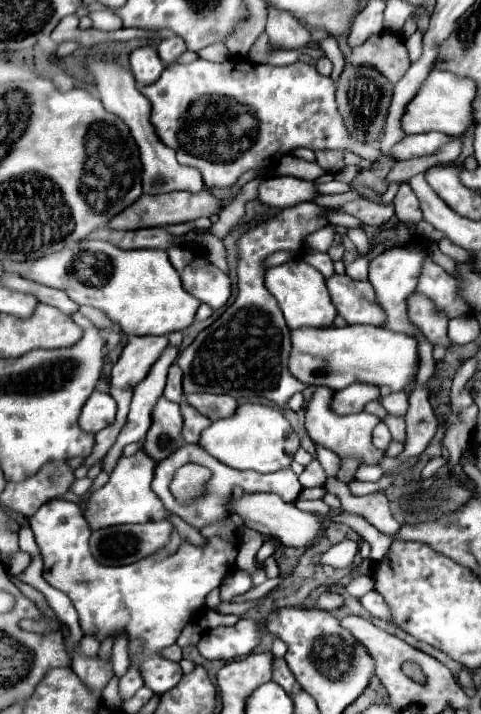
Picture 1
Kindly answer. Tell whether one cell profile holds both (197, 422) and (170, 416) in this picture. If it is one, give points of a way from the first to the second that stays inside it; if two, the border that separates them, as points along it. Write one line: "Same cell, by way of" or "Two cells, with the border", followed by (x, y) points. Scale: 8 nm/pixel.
Two cells, with the border (180, 403), (181, 414), (184, 420), (182, 437), (184, 438), (185, 444)

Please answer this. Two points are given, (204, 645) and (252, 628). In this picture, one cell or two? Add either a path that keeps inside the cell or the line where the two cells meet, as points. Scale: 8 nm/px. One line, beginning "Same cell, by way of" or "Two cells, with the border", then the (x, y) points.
Same cell, by way of (235, 638)

